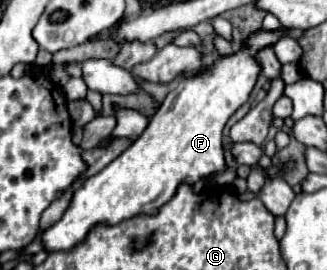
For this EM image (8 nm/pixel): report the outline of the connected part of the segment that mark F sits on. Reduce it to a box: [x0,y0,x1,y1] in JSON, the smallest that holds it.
[41,29,291,249]

